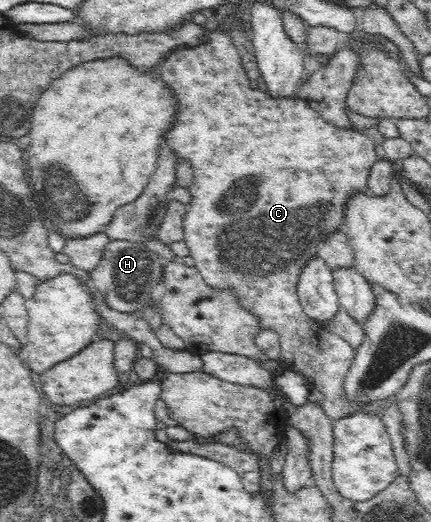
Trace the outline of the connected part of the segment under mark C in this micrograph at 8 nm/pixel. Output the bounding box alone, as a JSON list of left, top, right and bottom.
[155,29,377,420]

